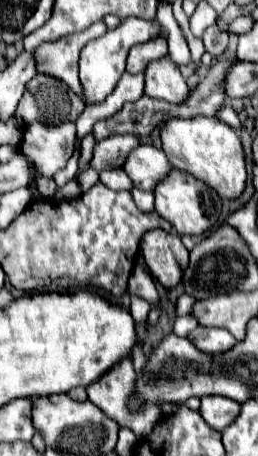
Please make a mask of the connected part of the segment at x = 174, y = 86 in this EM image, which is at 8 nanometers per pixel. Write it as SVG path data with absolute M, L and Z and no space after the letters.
M154 59L144 69L144 93L154 99L164 99L168 103L182 103L188 95L188 85L170 59Z

